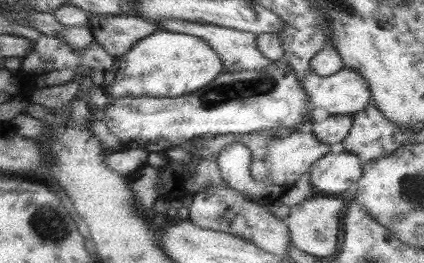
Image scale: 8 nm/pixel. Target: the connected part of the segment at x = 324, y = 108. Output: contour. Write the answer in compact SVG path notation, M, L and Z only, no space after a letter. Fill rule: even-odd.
M345 67L327 77L321 77L319 74L309 71L307 75L303 75L301 85L312 106L310 123L323 121L332 115L355 115L359 110L367 108L371 103L372 96L367 81L356 71Z

